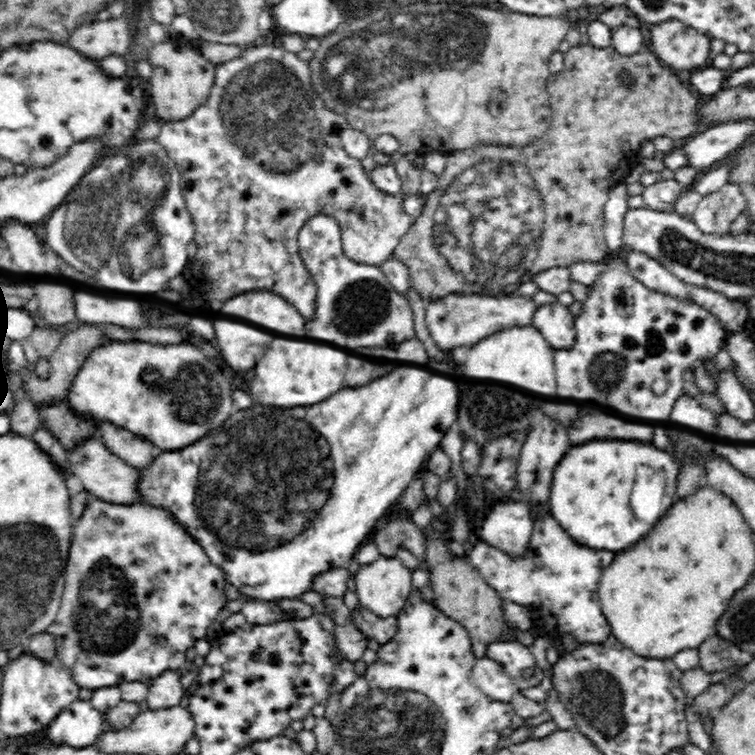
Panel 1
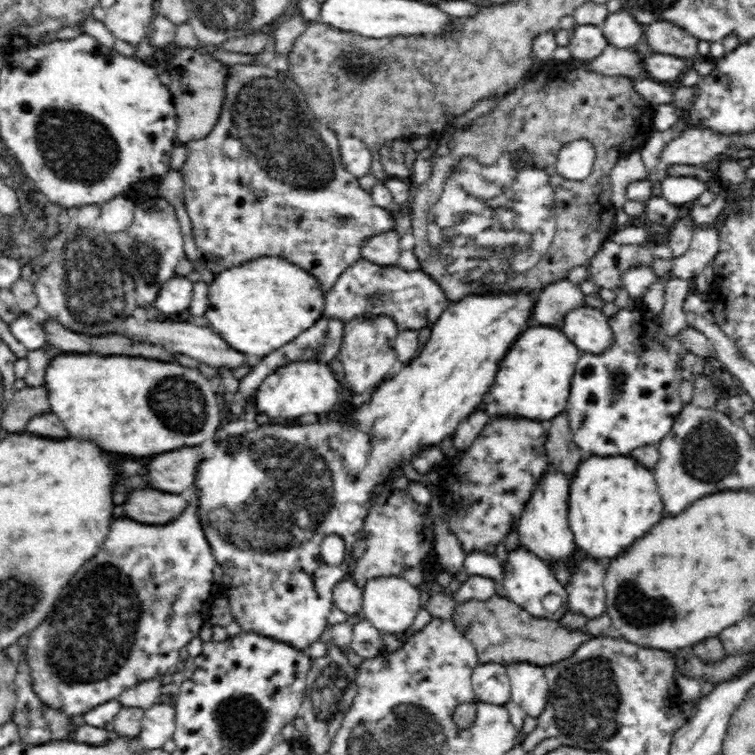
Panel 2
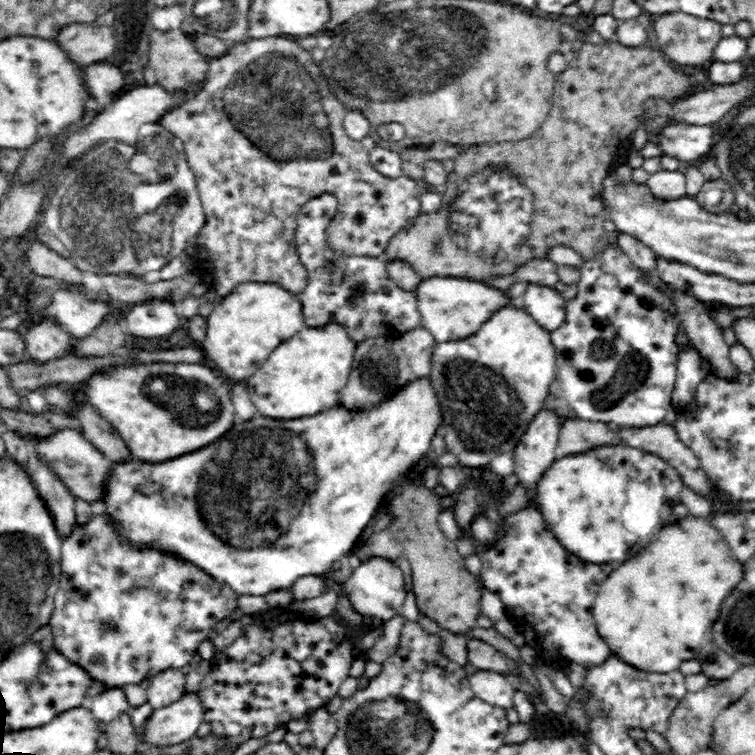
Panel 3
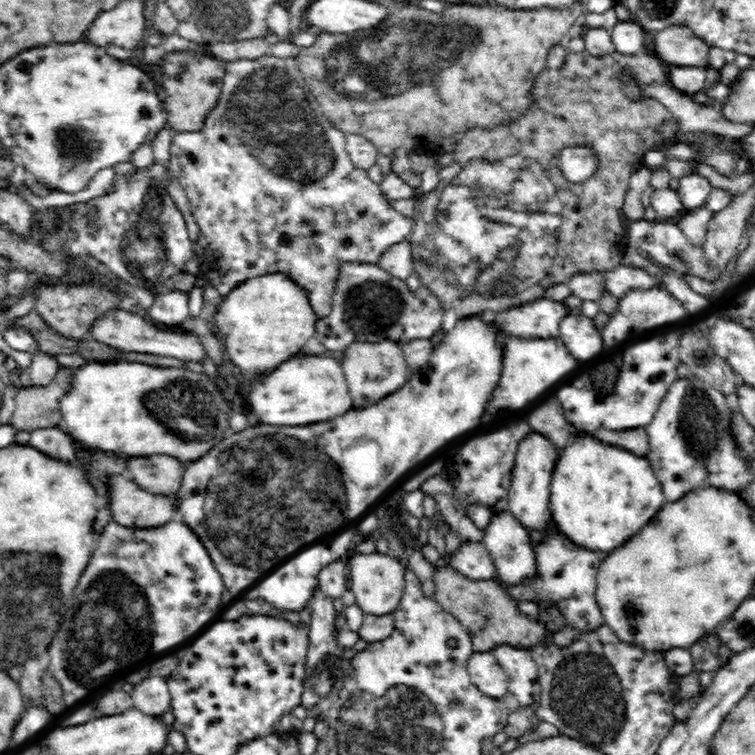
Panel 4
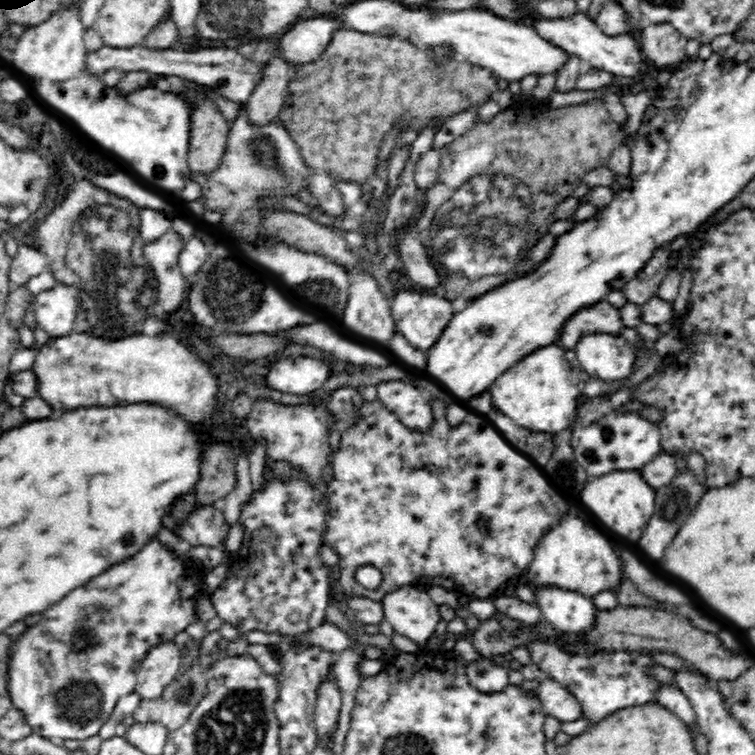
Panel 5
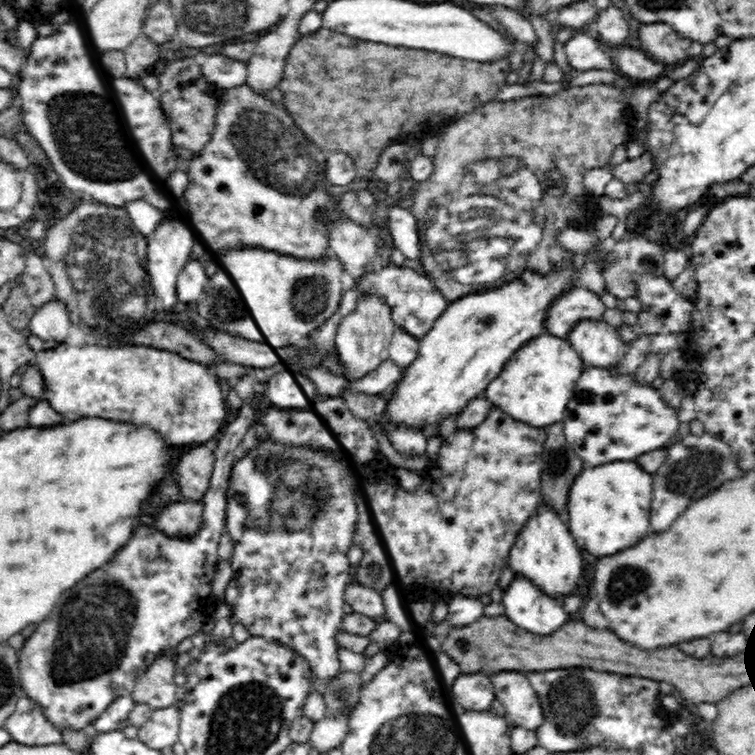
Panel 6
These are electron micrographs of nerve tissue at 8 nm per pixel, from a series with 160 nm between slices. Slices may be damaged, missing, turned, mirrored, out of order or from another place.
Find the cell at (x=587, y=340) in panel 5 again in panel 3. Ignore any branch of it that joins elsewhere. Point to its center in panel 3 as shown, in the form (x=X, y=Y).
(x=546, y=306)

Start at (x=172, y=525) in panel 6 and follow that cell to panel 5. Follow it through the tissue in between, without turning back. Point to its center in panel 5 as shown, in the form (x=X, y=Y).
(x=207, y=527)

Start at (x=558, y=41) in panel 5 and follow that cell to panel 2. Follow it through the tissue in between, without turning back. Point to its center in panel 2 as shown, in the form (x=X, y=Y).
(x=664, y=69)

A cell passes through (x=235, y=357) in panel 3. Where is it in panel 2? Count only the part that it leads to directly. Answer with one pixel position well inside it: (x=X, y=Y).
(x=256, y=307)

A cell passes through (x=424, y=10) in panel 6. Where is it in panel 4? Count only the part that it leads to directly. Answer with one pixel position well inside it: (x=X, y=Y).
(x=336, y=14)

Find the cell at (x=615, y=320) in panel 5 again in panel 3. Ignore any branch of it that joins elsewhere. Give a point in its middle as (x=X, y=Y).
(x=451, y=308)

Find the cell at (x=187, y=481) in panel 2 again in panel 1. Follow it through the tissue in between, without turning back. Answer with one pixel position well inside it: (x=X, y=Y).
(x=119, y=441)

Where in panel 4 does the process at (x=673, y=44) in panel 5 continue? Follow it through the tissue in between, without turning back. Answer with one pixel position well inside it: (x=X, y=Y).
(x=680, y=46)

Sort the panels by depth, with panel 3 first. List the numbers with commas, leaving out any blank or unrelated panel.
3, 1, 4, 2, 6, 5

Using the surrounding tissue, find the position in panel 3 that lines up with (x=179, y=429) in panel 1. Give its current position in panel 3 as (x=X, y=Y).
(x=177, y=439)

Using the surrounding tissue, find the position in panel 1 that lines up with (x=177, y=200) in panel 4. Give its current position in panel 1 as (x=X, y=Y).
(x=171, y=207)

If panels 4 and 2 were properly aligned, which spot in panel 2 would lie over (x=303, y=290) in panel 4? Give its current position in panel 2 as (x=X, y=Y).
(x=298, y=282)

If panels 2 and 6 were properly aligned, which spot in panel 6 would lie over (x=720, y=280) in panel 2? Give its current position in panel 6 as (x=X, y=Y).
(x=716, y=282)

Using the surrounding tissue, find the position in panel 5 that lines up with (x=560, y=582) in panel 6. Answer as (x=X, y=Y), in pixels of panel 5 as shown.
(x=580, y=563)

